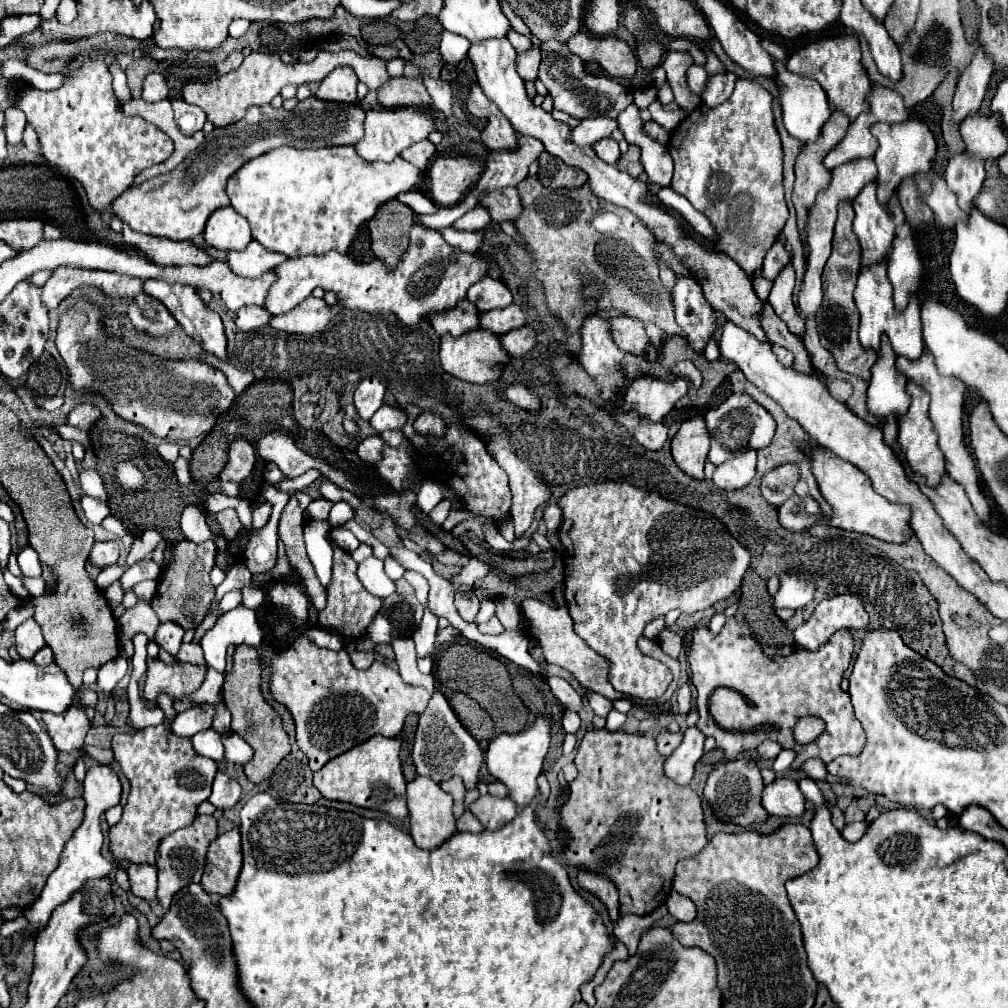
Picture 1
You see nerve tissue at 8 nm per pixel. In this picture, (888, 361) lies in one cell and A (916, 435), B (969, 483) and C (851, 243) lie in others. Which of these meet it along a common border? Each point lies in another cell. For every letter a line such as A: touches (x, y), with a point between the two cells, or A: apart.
A: touches (909, 399)
B: touches (899, 369)
C: touches (872, 365)

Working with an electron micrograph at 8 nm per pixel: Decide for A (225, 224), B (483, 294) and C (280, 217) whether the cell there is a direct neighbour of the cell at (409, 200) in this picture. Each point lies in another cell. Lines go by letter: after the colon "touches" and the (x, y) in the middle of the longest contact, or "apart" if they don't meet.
A: apart
B: apart
C: touches (405, 191)

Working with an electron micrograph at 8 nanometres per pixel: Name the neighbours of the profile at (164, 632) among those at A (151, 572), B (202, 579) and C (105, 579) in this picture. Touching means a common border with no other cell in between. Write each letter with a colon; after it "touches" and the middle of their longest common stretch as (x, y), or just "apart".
A: apart
B: touches (174, 623)
C: apart

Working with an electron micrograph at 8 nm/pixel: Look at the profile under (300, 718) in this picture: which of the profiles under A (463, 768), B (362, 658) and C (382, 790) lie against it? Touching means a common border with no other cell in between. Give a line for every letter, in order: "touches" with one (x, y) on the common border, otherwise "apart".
A: touches (427, 704)
B: touches (355, 665)
C: touches (354, 746)

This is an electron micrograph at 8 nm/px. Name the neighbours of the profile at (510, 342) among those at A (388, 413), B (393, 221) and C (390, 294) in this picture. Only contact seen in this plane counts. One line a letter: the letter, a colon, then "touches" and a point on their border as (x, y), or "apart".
A: apart
B: apart
C: apart

